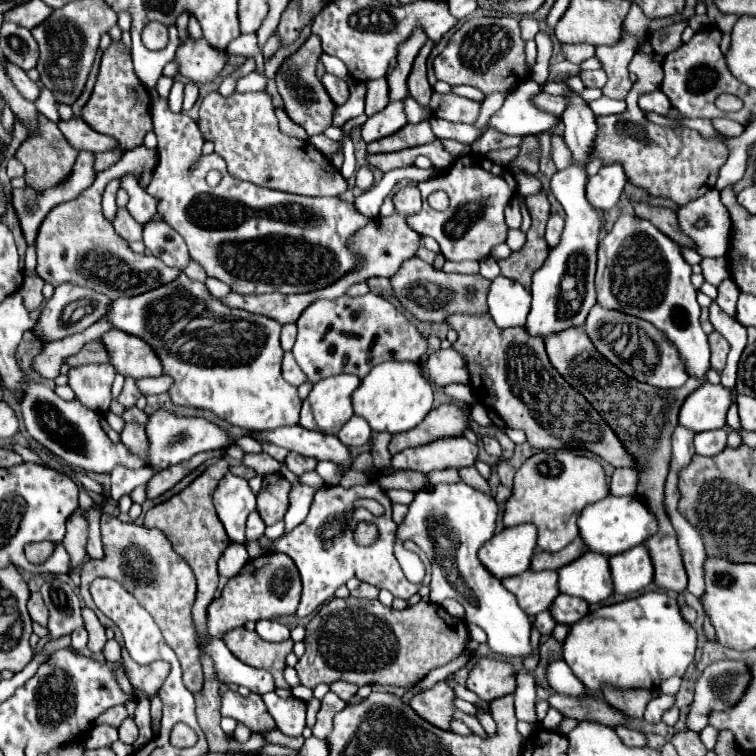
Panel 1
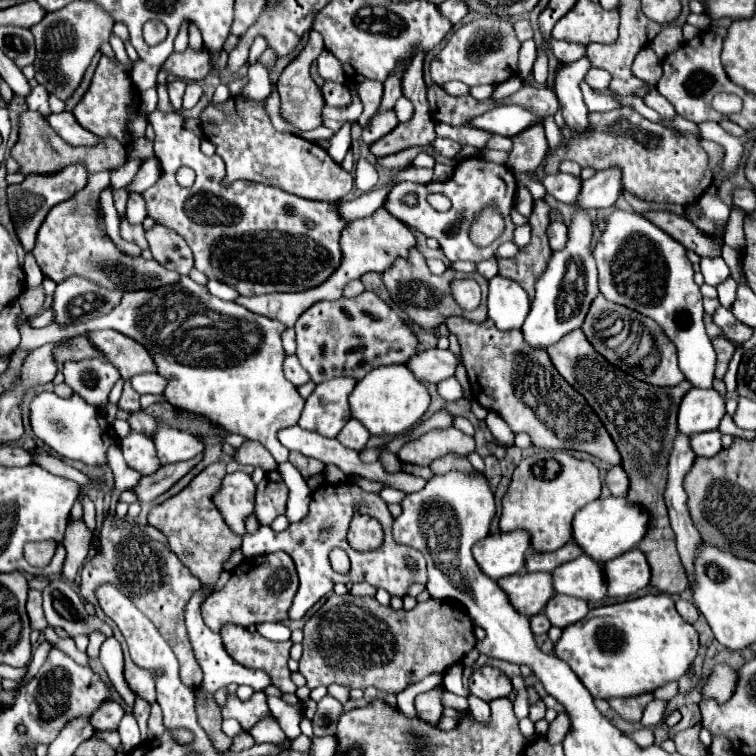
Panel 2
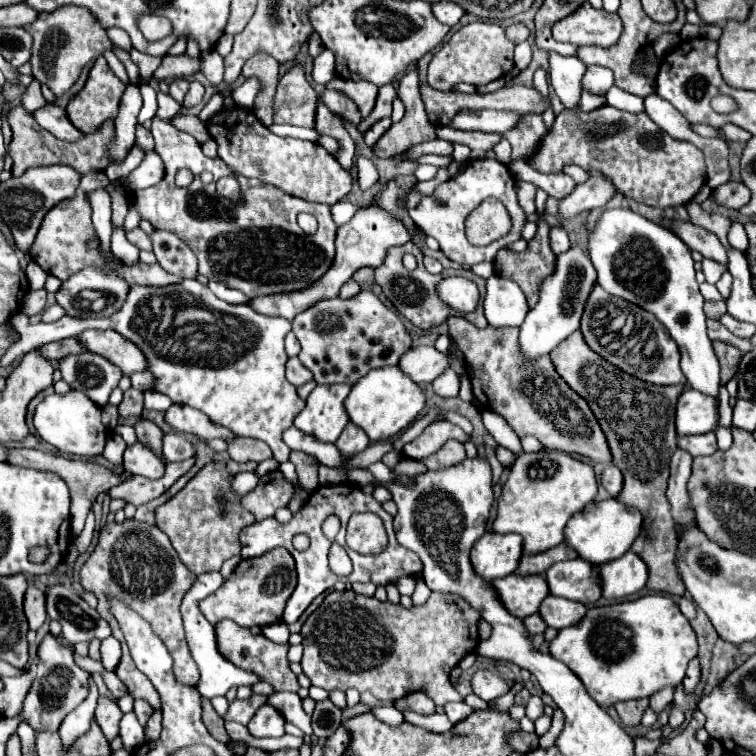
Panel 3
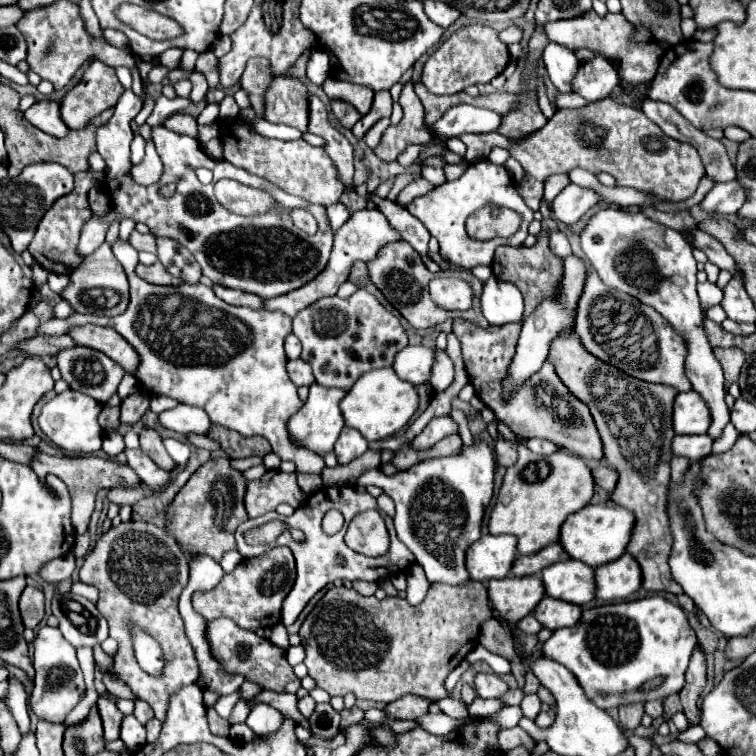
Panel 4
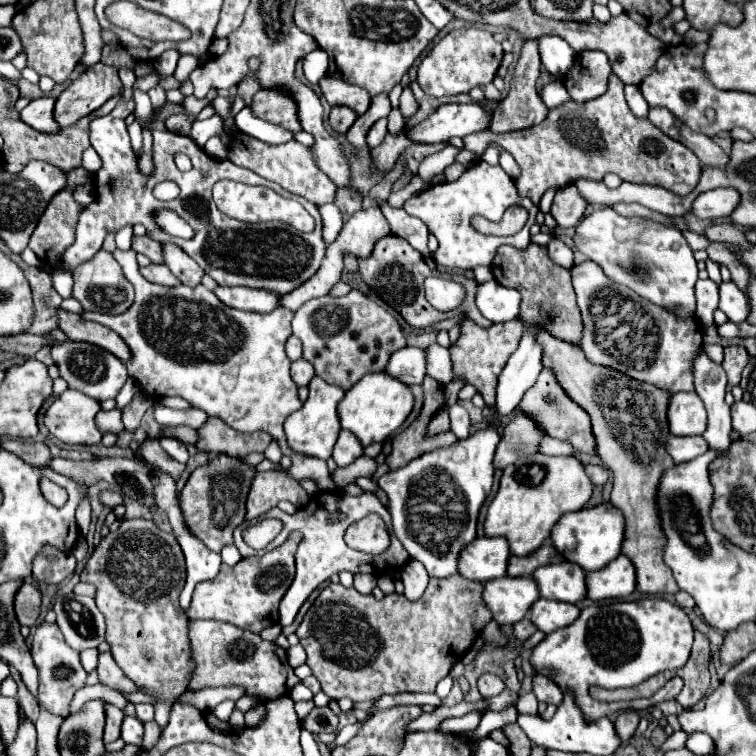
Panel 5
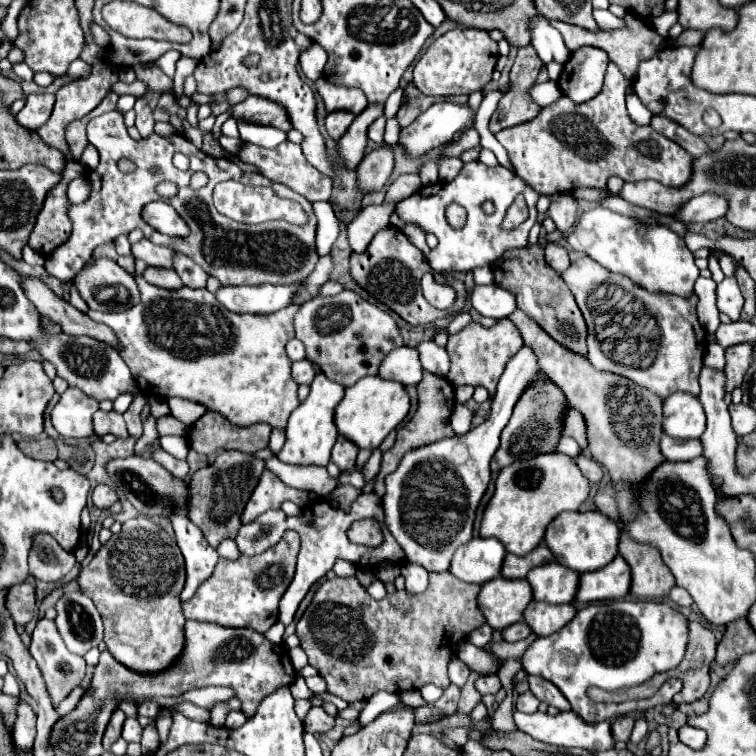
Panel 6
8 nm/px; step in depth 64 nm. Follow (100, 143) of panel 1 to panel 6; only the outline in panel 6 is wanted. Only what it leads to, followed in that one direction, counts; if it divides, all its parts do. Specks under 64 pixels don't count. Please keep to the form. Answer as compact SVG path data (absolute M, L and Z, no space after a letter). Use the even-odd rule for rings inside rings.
M32 94L26 98L24 108L16 114L16 120L28 130L38 130L42 124L48 122L52 106L54 106L52 94Z

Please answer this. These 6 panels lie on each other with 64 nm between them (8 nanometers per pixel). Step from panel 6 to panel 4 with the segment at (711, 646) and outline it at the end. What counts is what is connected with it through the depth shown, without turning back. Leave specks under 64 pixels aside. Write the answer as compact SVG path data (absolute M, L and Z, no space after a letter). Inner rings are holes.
M696 648L696 652L690 658L690 666L686 670L686 684L680 690L680 702L684 706L684 714L692 724L698 724L700 720L700 710L696 706L696 700L704 686L706 686L706 662L702 650Z

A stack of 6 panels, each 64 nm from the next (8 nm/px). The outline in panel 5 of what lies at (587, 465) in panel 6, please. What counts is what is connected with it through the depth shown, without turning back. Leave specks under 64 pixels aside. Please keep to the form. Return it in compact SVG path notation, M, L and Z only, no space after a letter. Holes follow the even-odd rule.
M586 464L586 472L588 472L590 480L596 486L604 486L608 482L608 478L610 478L610 472L606 468L602 468L602 466L590 466L590 464Z

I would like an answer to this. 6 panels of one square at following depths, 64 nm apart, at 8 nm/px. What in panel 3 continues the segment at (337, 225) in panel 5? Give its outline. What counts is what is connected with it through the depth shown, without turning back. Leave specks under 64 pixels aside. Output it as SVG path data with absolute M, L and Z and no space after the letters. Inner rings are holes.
M340 200L340 202L336 202L334 206L332 206L332 216L334 216L334 220L336 220L336 224L338 226L342 226L344 222L348 222L356 212L360 210L360 206L358 204L352 204L352 202L346 202L346 200Z

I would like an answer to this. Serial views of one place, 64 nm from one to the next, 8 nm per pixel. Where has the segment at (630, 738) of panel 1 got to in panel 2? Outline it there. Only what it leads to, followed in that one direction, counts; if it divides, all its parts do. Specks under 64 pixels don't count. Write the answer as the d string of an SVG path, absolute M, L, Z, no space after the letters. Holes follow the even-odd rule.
M640 728L640 730L632 730L632 732L624 732L630 740L634 740L638 746L650 746L654 744L654 736L652 736L652 728Z

